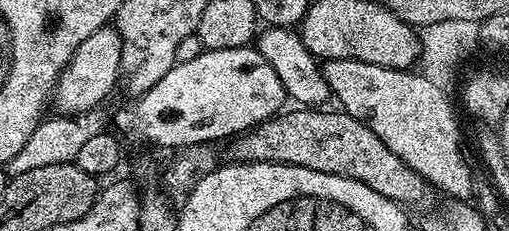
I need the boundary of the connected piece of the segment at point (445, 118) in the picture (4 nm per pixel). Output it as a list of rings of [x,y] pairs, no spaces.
[[[331,58],[323,66],[326,84],[332,90],[332,97],[337,98],[336,105],[355,120],[365,122],[399,160],[403,160],[420,178],[425,179],[430,187],[450,194],[453,200],[469,200],[475,194],[475,181],[469,171],[469,162],[461,151],[461,126],[457,123],[457,114],[453,111],[450,95],[438,90],[425,80],[420,72],[412,69],[396,70],[383,68],[379,64],[363,64],[363,60],[343,60]]]

